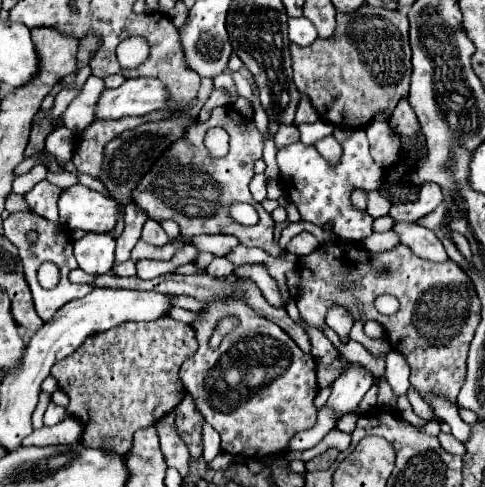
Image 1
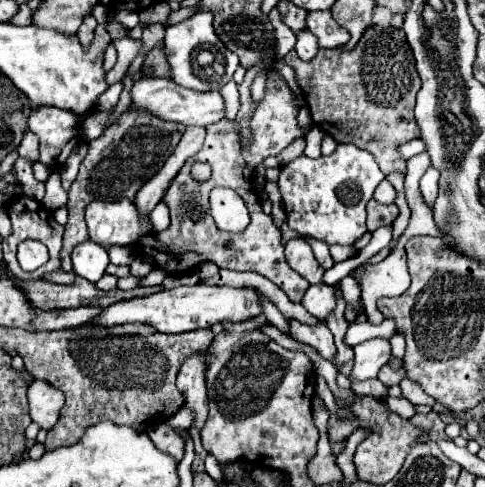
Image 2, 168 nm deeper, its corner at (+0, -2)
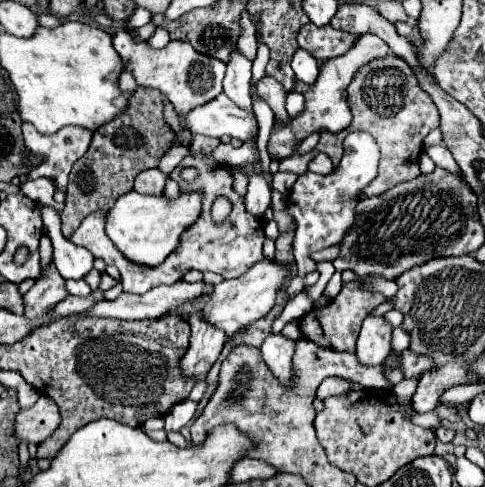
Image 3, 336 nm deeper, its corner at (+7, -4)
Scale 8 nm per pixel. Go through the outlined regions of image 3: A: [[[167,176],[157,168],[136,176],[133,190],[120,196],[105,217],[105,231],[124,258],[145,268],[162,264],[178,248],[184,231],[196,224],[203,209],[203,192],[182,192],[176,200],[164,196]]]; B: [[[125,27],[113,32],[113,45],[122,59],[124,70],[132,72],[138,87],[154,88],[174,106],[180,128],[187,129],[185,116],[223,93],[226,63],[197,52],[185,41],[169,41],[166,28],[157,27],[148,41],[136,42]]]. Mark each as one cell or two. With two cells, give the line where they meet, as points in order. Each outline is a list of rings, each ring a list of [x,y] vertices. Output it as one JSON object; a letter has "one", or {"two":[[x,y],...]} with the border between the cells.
{"A":{"two":[[133,190],[146,194],[162,194]]},"B":{"two":[[147,41],[152,48],[161,48],[169,42]]}}

